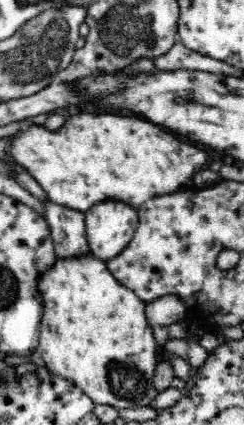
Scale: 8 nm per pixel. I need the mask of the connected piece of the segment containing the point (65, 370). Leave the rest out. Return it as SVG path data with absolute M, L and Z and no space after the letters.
M92 253L57 259L54 266L39 277L38 295L43 301L43 315L37 351L47 370L74 381L94 404L108 404L118 409L154 406L159 393L153 385L154 370L158 366L156 355L162 349L153 337L153 327L148 324L145 315L147 304L132 290L118 283L107 262Z

